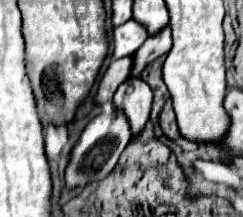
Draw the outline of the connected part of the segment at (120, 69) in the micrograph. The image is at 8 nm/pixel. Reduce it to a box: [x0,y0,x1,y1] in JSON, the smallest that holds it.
[96,56,134,104]

